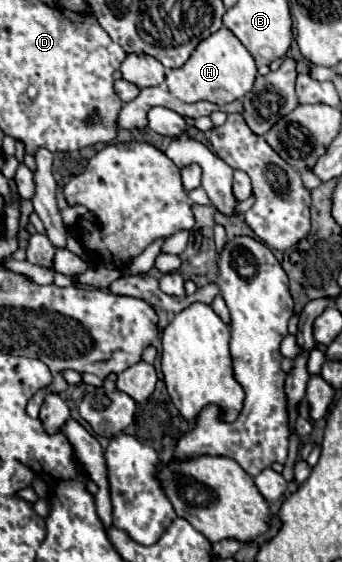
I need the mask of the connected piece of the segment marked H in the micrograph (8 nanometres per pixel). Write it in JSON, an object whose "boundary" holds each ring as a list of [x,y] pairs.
{"boundary":[[[221,27],[219,31],[203,39],[199,47],[195,47],[195,51],[191,53],[191,59],[187,59],[183,67],[167,69],[165,83],[169,91],[185,103],[211,101],[217,105],[225,105],[235,99],[241,99],[247,91],[251,91],[255,75],[257,75],[257,67],[251,53],[227,27]]]}

